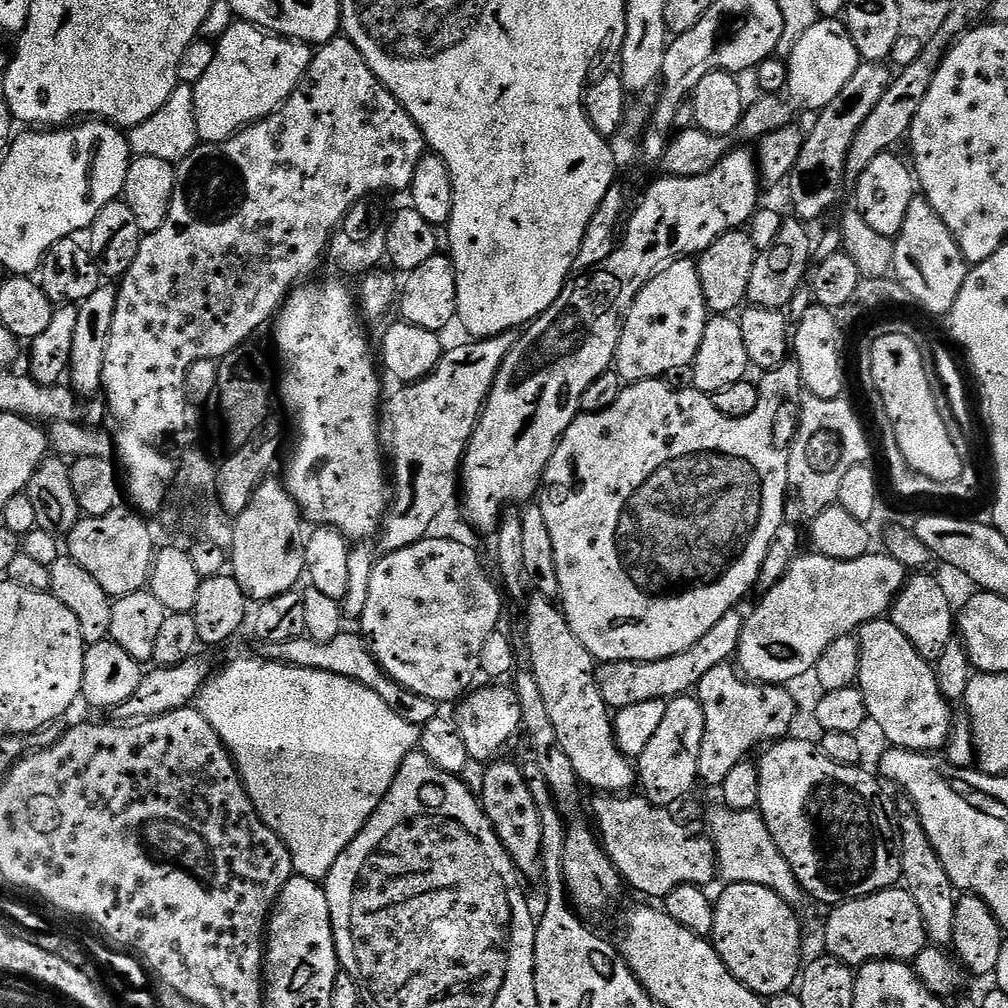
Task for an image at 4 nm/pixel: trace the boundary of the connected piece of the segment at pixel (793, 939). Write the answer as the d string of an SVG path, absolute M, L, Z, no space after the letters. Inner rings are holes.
M728 884L725 892L715 897L714 907L714 926L712 927L711 943L714 945L718 955L722 958L722 962L727 966L728 971L732 973L735 980L741 980L744 985L756 993L761 998L771 998L781 996L784 992L792 992L794 985L797 983L798 977L802 972L802 963L800 964L800 924L796 921L793 905L788 904L778 894L774 894L774 890L770 890L766 886L758 886L757 884Z

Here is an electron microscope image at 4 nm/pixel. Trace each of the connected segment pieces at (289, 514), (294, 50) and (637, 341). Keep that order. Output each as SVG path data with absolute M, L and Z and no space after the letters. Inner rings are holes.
M273 478L261 480L250 498L249 505L234 520L234 543L230 549L230 572L236 577L238 586L242 586L245 596L252 602L273 600L282 594L293 591L300 579L305 579L306 569L304 555L307 550L308 536L306 521L299 504L290 495L287 487Z
M236 22L233 28L226 29L220 45L216 48L216 57L209 62L204 77L194 84L196 129L201 141L208 146L222 144L249 125L259 120L267 120L273 114L279 113L307 77L308 70L312 67L313 55L313 49L309 45L266 32L255 24Z
M688 258L675 260L640 291L640 297L633 304L632 311L624 322L624 334L620 339L620 349L616 352L615 371L619 372L625 381L639 382L667 377L667 372L676 372L687 364L689 367L702 346L709 319L710 313L706 294L702 290L699 267Z

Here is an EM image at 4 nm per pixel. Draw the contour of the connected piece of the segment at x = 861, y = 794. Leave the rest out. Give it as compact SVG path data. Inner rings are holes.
M784 738L758 763L760 774L760 802L758 811L764 817L778 850L790 862L800 887L809 897L827 906L844 904L901 883L904 867L900 853L900 825L896 823L896 809L884 793L885 785L875 775L863 772L863 767L839 764L808 740Z

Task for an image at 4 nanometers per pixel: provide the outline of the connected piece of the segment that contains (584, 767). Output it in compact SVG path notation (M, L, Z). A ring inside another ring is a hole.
M543 594L533 595L533 600L528 604L528 656L532 659L530 671L538 682L538 690L542 690L542 699L546 702L546 710L550 713L550 722L554 722L554 730L558 730L558 742L562 742L562 750L570 757L574 765L576 776L581 785L597 788L600 794L624 794L628 788L638 780L638 772L633 761L620 753L616 744L616 729L613 717L610 715L608 703L600 693L598 679L598 661L578 642L570 622L564 616L563 607L556 608L551 599Z

